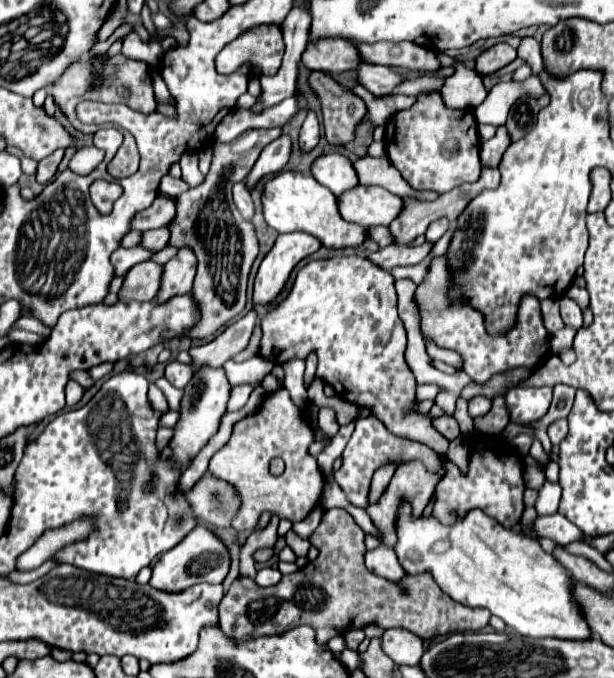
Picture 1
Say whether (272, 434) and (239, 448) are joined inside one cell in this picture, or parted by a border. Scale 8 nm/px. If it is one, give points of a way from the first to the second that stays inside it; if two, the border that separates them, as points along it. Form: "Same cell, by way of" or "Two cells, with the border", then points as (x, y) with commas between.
Same cell, by way of (237, 441)

